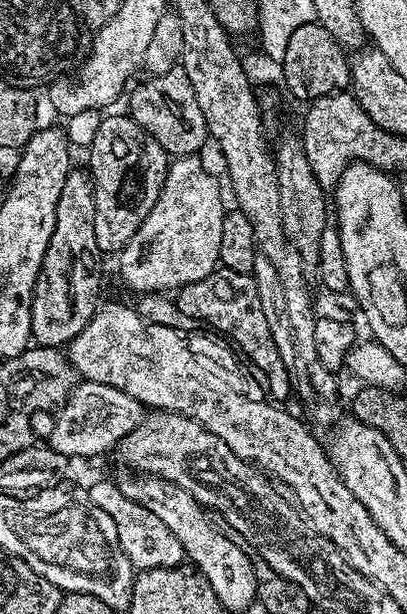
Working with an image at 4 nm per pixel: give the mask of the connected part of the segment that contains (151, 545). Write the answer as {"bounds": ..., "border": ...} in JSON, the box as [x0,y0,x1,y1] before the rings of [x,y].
{"bounds":[87,481,186,571],"border":[[[115,481],[96,482],[93,486],[87,487],[90,500],[114,520],[114,528],[118,528],[118,544],[122,552],[130,560],[133,571],[153,570],[154,568],[174,568],[185,561],[186,555],[182,544],[178,544],[178,536],[154,516],[154,512],[149,512],[142,508],[142,504],[134,504],[130,496],[122,496],[122,492],[116,487]]]}

